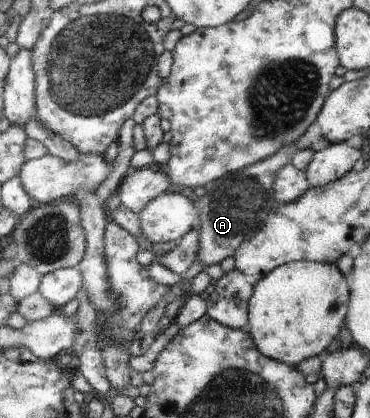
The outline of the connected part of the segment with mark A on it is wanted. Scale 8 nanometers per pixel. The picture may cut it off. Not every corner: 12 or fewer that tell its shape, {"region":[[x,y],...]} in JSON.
{"region":[[316,122],[275,156],[208,184],[198,267],[234,257],[280,202],[277,172],[331,142]]}

